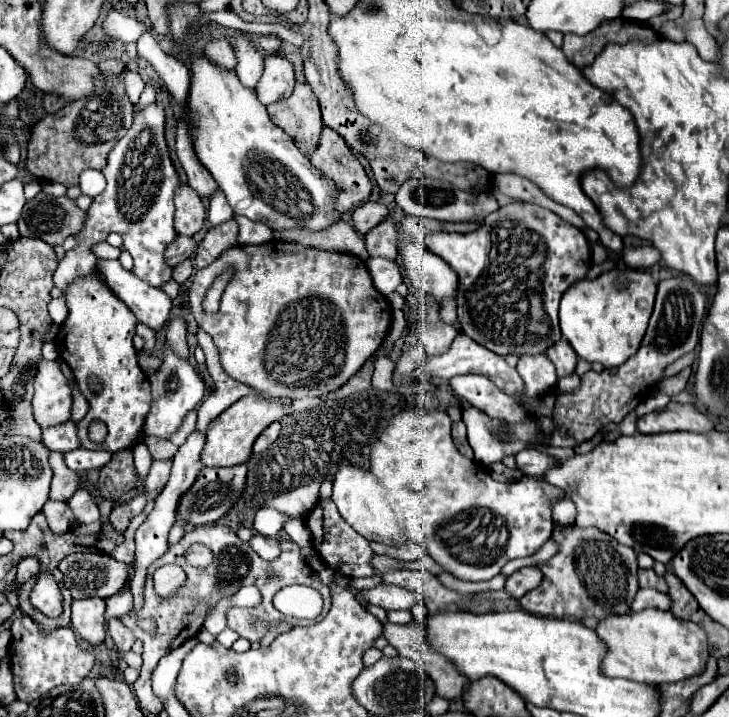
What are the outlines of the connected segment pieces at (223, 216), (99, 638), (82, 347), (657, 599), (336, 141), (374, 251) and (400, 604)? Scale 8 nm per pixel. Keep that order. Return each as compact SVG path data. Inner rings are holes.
M218 190L218 192L212 196L212 200L210 200L210 210L208 210L208 222L210 222L210 228L228 222L232 216L234 216L234 212L230 210L230 206L228 206L224 194Z
M102 598L74 600L72 604L72 628L80 640L88 642L92 648L104 644L104 612L106 604Z
M92 268L88 276L74 280L66 288L66 304L68 318L60 326L54 344L60 358L66 360L72 368L80 392L90 404L88 414L76 424L82 448L100 448L108 452L130 448L134 446L136 438L140 438L144 418L150 410L150 382L138 366L138 354L132 344L138 320L134 318L134 314L130 314L130 310L126 310L126 306L122 306L122 302L118 302L118 298L114 298L114 294L110 294L110 290L106 290L106 282L98 278L96 268ZM88 376L100 378L100 394L94 394L88 388ZM92 420L102 420L108 426L108 436L102 444L96 444L88 438L88 426Z
M640 588L634 604L632 604L632 612L640 612L644 608L658 608L658 610L670 610L672 600L668 594L662 594L654 588Z
M324 128L324 130L322 130L320 144L318 144L316 152L310 156L310 162L312 162L324 176L328 176L328 178L338 186L336 210L338 210L340 214L352 212L356 206L364 204L364 202L370 198L372 182L370 182L370 178L366 176L366 170L362 168L362 164L358 162L358 158L350 152L348 144L346 144L334 130L330 130L330 128Z
M386 218L380 226L376 226L374 230L370 230L364 238L366 242L366 250L370 256L382 256L386 260L396 260L398 258L398 234L396 234L396 226L390 218Z
M382 584L370 590L362 590L362 600L376 604L384 610L410 610L418 600L422 600L418 594L400 588L400 586L390 586L390 584Z

